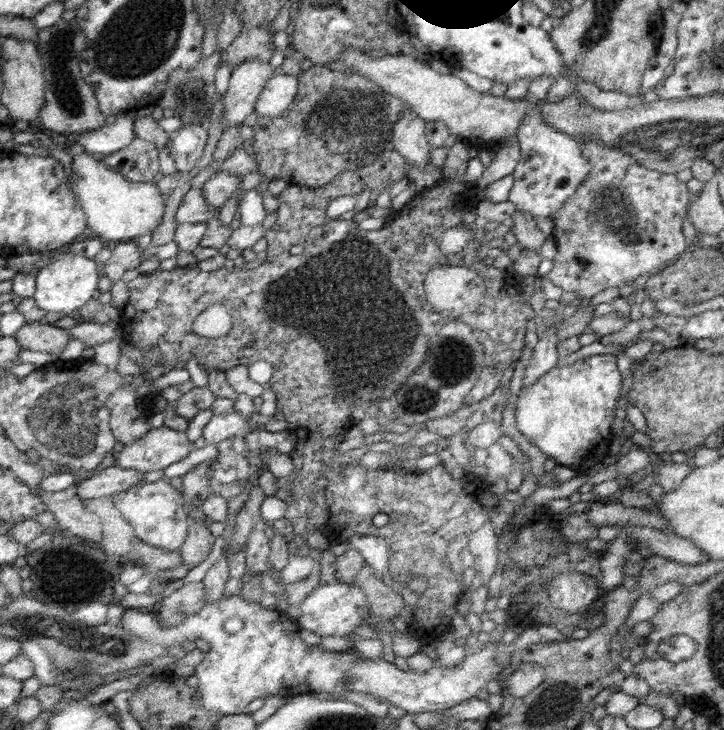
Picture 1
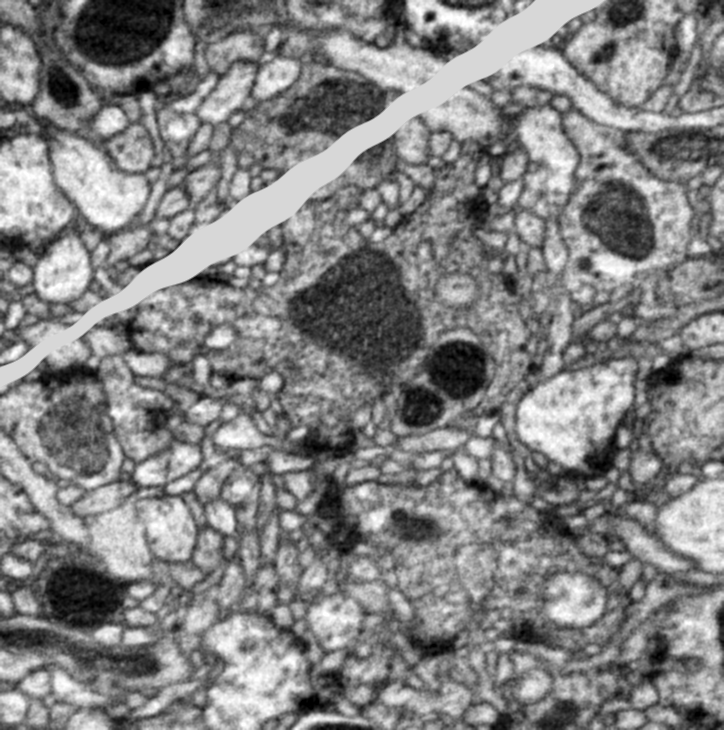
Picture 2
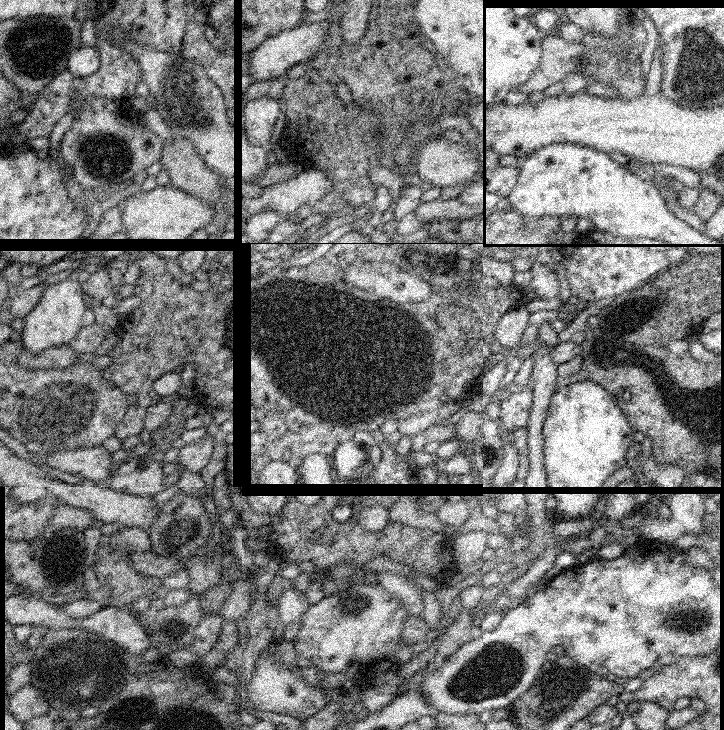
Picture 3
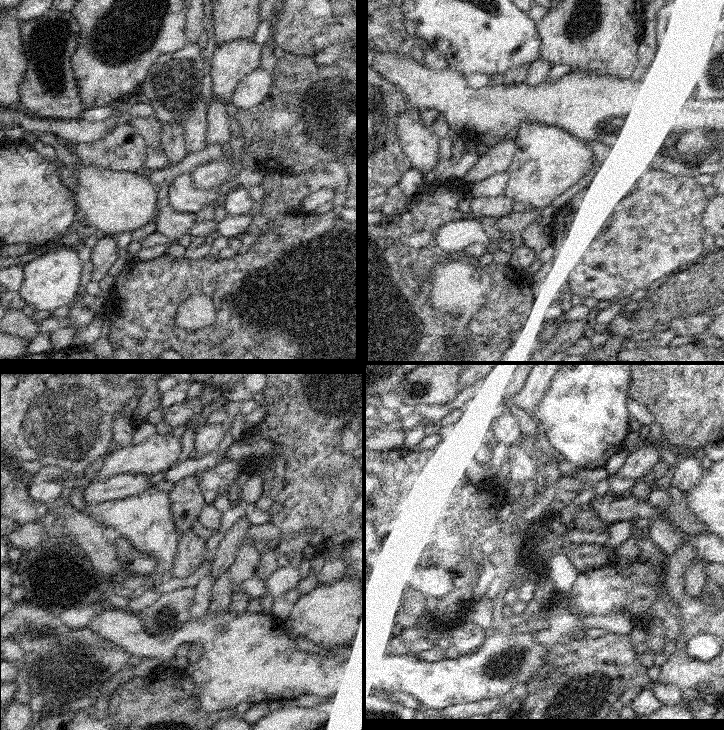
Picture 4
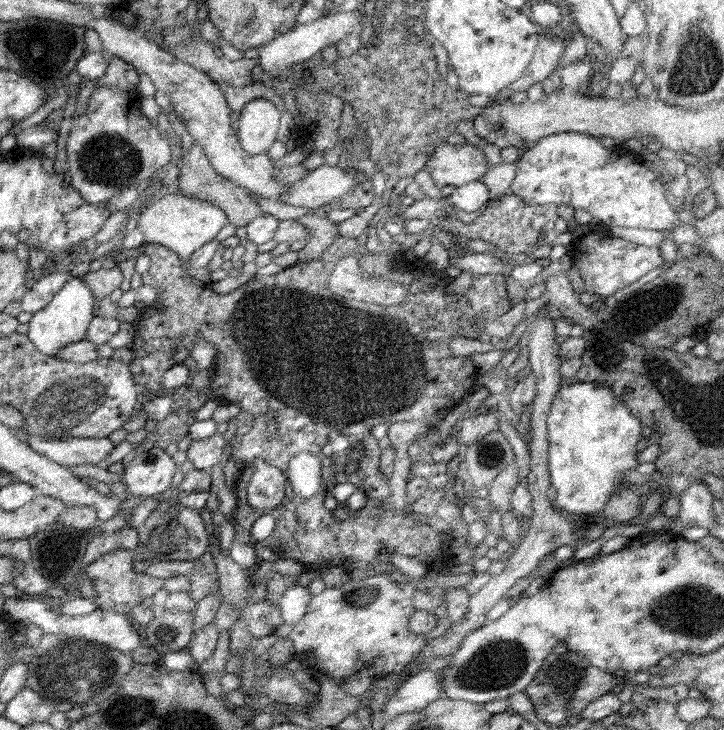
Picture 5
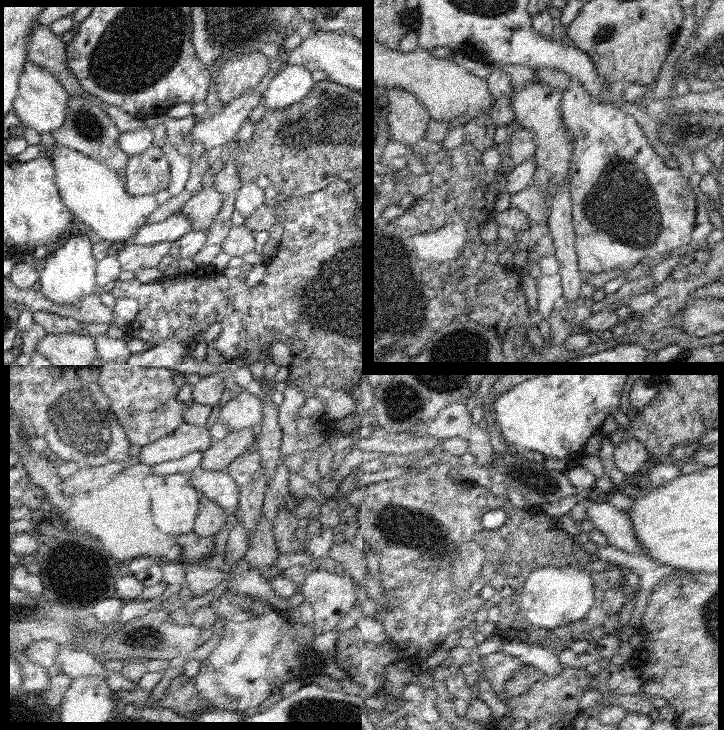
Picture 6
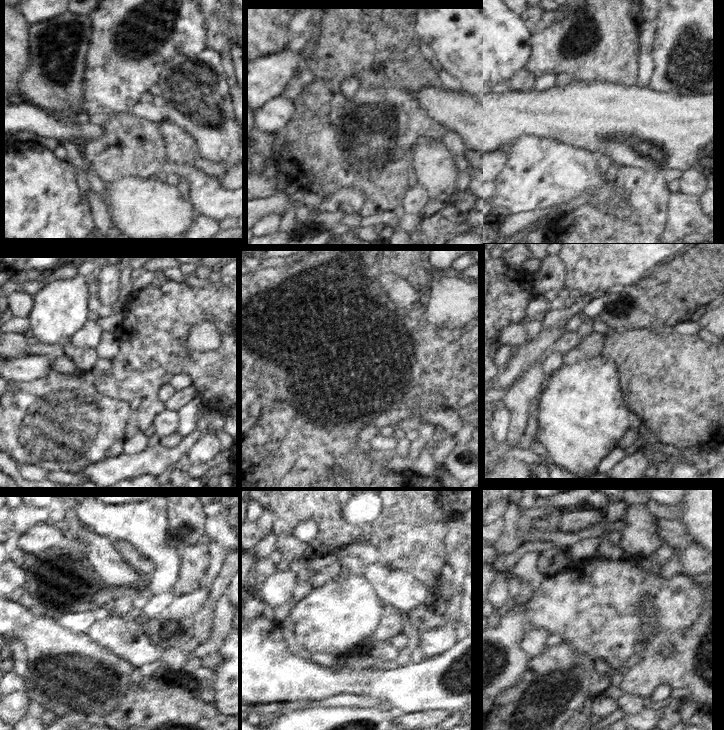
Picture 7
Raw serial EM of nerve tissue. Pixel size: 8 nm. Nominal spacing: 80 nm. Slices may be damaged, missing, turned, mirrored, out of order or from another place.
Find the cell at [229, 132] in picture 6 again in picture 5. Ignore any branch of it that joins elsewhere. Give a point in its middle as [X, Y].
[304, 42]

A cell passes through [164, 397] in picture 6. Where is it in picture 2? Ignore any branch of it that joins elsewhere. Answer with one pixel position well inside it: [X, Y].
[140, 414]

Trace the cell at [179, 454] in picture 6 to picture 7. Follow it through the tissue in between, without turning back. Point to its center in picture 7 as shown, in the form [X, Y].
[154, 460]

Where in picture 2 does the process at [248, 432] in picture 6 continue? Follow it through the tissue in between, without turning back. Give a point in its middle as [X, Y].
[209, 486]

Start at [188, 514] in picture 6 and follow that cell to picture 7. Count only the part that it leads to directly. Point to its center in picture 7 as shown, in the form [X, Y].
[145, 524]

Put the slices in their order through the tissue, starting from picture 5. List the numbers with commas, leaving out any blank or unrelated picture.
5, 3, 7, 4, 1, 2, 6

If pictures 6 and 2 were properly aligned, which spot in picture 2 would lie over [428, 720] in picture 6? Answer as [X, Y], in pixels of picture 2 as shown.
[438, 718]

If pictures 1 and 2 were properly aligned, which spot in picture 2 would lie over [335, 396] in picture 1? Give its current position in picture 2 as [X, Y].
[342, 407]

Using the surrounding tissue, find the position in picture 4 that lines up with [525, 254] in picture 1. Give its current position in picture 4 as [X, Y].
[526, 248]

